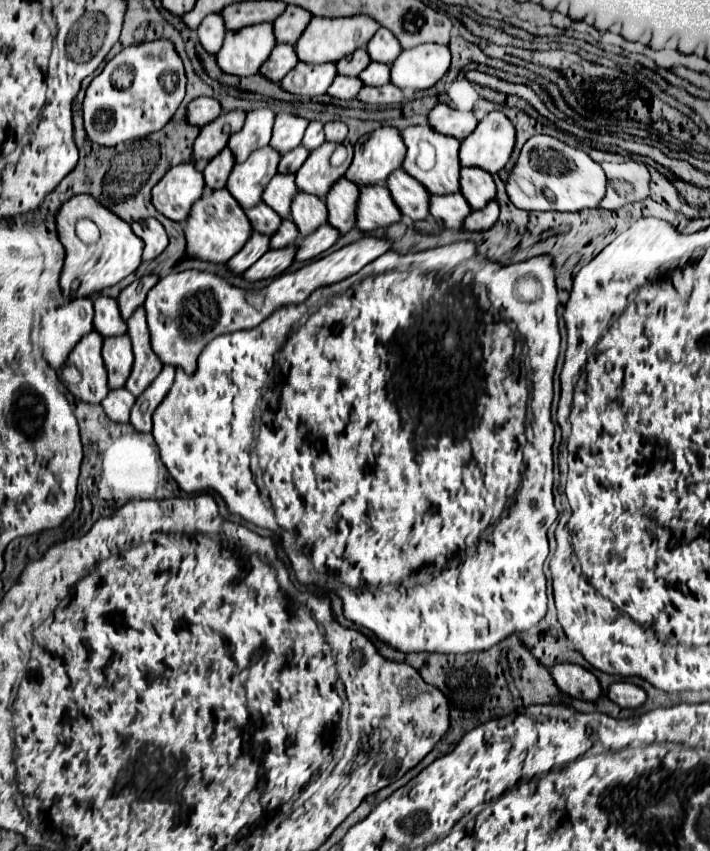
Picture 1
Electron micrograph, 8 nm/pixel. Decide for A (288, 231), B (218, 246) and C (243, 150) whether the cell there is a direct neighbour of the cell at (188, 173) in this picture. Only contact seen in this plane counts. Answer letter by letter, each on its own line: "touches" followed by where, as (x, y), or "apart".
A: apart
B: touches (192, 205)
C: apart

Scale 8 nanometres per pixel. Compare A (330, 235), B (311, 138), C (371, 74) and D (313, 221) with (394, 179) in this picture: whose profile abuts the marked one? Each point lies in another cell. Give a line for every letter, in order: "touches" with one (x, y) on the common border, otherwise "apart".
A: apart
B: apart
C: apart
D: apart

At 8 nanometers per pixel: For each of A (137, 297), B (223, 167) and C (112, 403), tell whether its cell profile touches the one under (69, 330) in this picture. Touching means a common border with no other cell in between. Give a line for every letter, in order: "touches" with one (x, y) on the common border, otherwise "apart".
A: apart
B: apart
C: apart

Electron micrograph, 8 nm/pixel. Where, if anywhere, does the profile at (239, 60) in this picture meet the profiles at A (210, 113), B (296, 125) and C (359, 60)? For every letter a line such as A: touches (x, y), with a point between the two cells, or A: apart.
A: apart
B: apart
C: apart

